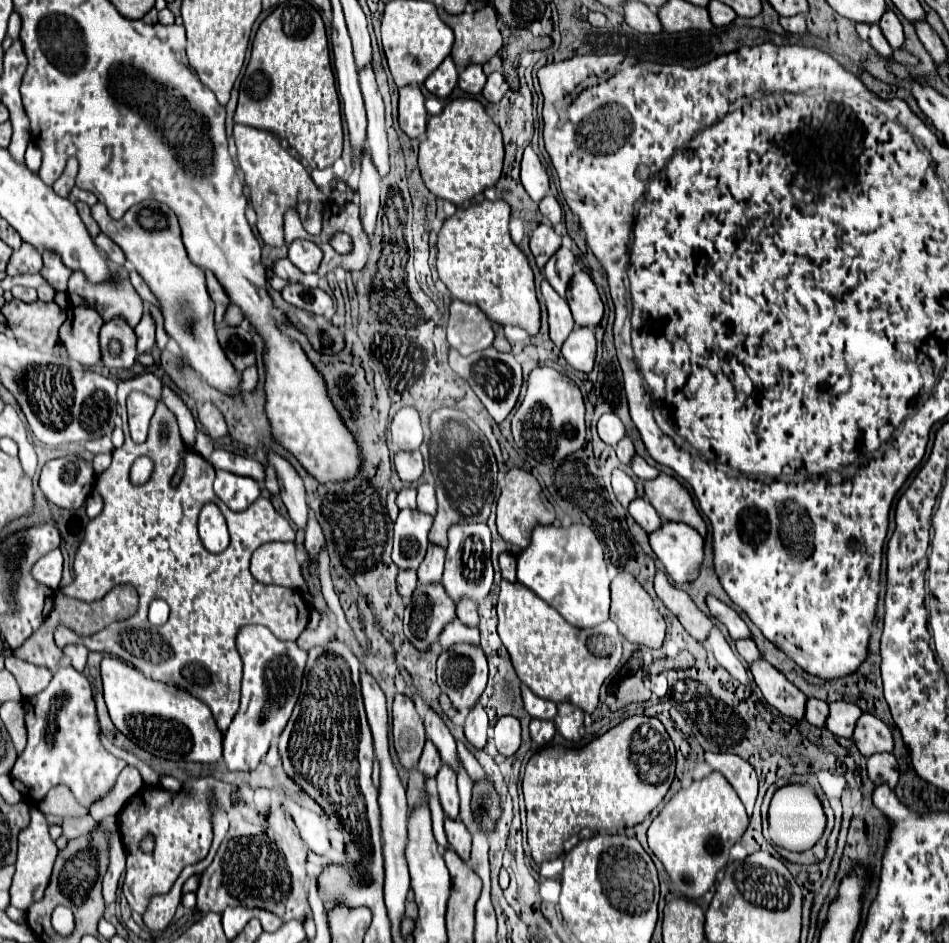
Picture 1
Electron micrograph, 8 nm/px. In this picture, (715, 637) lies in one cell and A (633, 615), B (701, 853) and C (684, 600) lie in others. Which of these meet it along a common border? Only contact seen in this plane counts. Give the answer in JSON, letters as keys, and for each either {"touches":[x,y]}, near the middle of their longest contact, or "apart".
{"A":"apart","B":"apart","C":{"touches":[708,635]}}

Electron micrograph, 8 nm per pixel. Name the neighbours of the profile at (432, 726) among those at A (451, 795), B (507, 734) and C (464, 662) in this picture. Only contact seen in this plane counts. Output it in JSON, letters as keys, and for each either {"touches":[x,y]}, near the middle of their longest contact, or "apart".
{"A":{"touches":[450,768]},"B":"apart","C":"apart"}

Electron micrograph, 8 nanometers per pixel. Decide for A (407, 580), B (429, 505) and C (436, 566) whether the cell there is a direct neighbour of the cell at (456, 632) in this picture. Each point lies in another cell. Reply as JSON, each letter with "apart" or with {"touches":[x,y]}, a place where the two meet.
{"A":"apart","B":"apart","C":"apart"}

